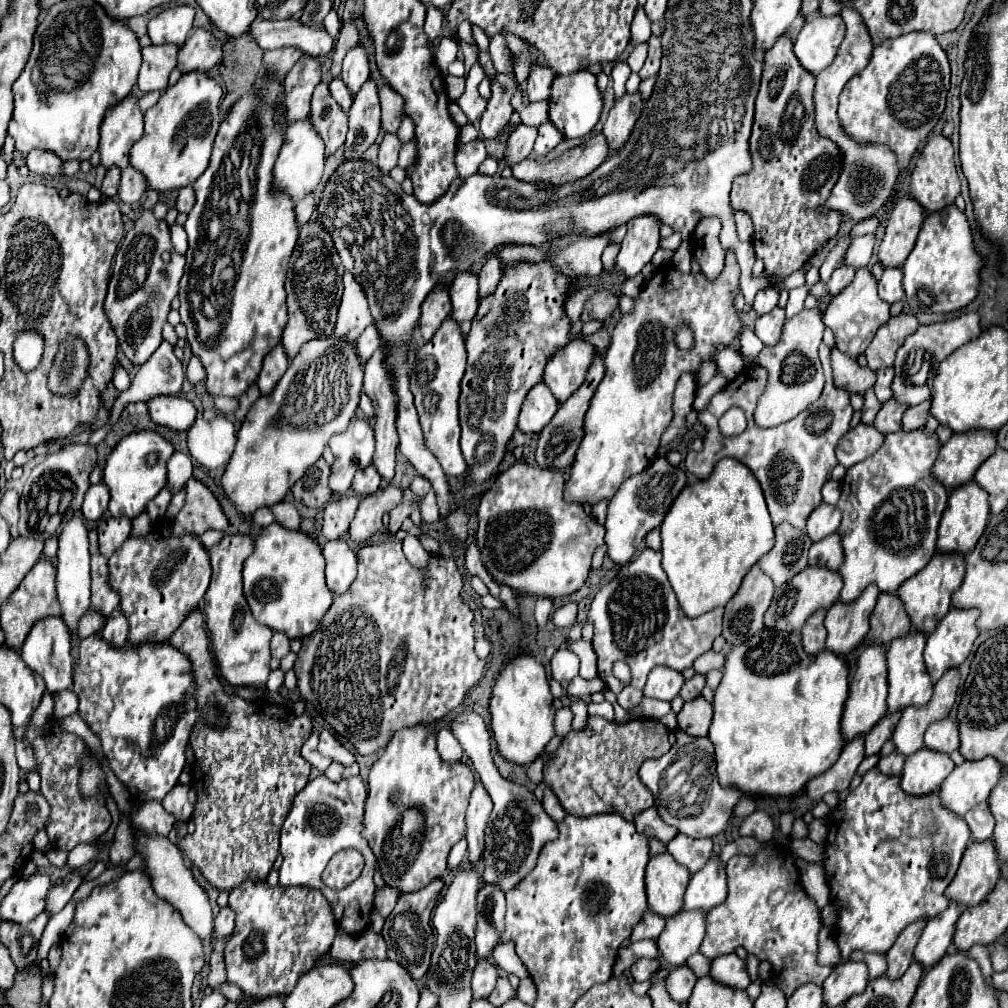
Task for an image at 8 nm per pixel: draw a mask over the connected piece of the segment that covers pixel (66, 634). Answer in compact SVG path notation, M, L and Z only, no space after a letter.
M46 617L44 621L38 621L32 627L32 633L26 637L26 643L22 645L20 655L22 655L24 663L44 679L48 693L58 695L72 687L72 665L74 665L72 635L60 617Z

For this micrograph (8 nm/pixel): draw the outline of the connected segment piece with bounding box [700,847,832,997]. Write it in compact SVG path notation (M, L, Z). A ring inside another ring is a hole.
M764 847L752 857L734 855L726 863L726 873L728 899L708 911L706 937L700 953L714 959L734 953L736 947L744 947L758 959L768 959L786 997L804 983L822 985L832 967L816 965L818 933L822 929L820 909L802 889L792 853Z

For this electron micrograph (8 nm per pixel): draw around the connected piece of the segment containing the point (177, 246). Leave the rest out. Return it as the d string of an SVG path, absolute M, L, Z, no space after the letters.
M174 223L174 225L170 227L170 233L172 233L172 245L174 245L174 251L178 251L178 253L184 255L188 243L186 243L186 233L184 233L182 225Z

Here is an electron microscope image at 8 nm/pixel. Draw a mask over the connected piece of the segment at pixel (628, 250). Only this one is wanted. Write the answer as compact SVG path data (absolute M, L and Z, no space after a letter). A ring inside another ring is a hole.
M640 215L628 221L628 233L622 241L622 249L616 257L618 269L626 277L634 277L650 263L652 255L660 247L660 221L652 215Z

